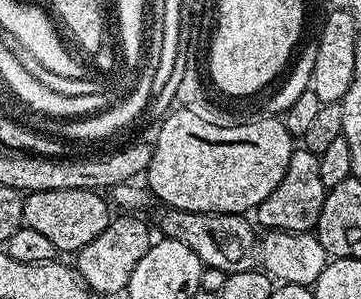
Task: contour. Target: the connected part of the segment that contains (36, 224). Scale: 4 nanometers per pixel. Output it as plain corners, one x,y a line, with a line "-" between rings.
50,189
49,191
30,191
24,195
23,226
42,233
49,241
54,241
57,252
75,253
80,251
102,229
106,229
110,218
110,203
99,190
86,189

